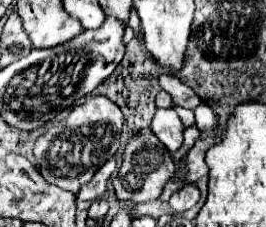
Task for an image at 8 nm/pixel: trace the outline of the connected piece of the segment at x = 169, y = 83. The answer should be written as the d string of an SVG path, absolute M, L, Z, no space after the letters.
M163 73L159 77L159 83L163 87L163 91L167 91L173 99L173 105L179 105L179 107L185 107L185 109L195 109L201 99L193 93L193 89L185 87L185 83L181 83L177 77L169 75L169 73Z

